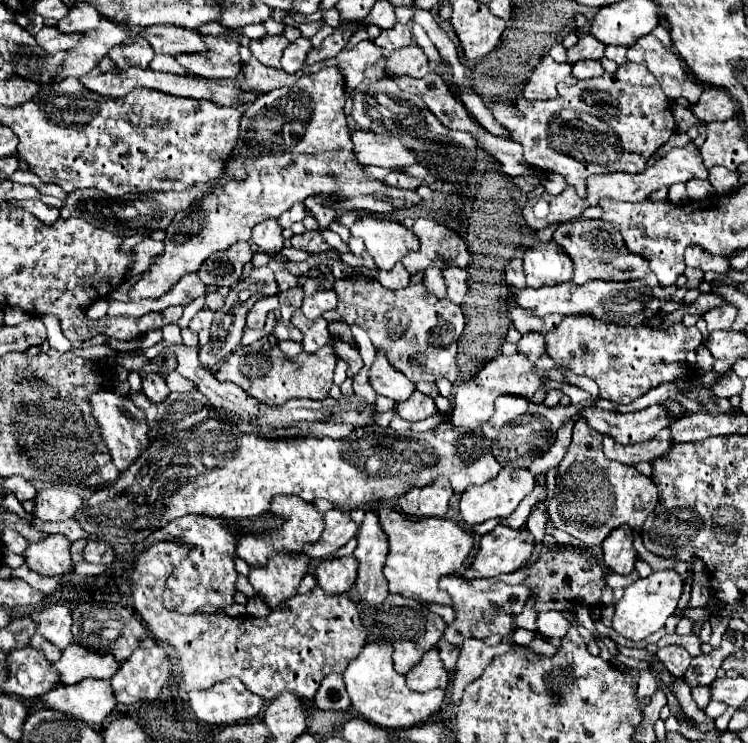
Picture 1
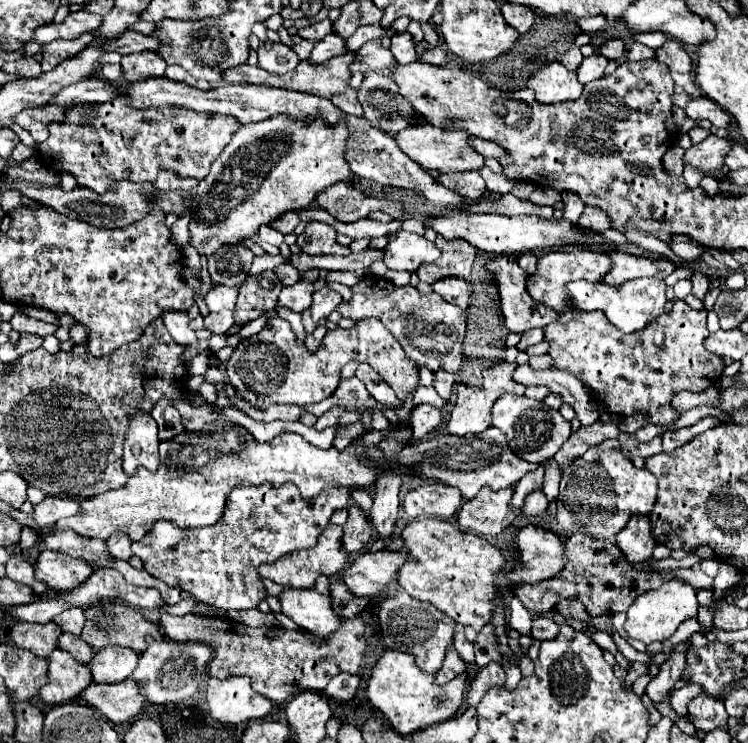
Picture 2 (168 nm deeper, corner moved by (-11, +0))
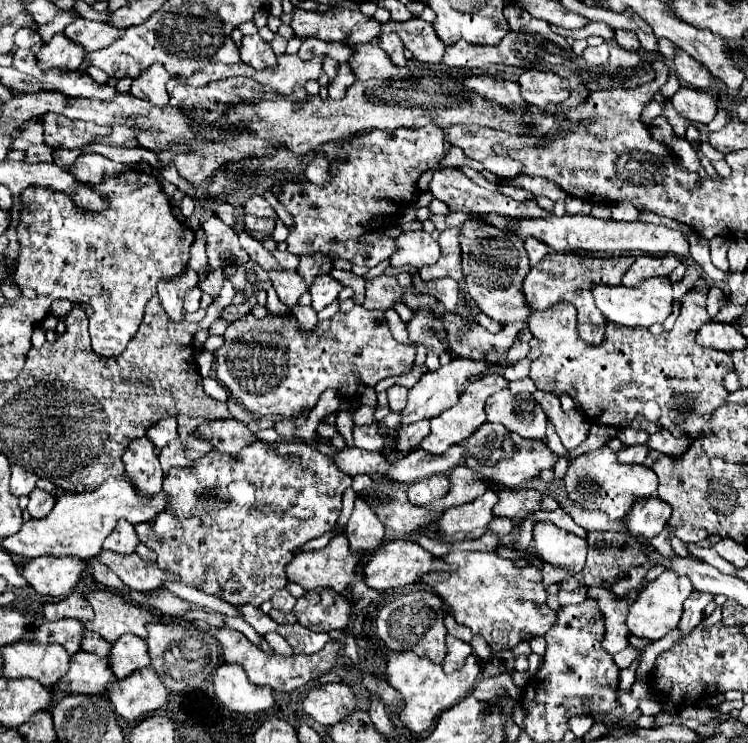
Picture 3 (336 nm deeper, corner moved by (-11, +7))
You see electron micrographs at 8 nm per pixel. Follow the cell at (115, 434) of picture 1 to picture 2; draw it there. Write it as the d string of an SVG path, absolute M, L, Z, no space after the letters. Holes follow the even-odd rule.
M137 412L129 418L129 432L125 436L123 450L123 470L127 476L135 474L137 468L147 468L155 472L159 468L159 438L157 424L149 414Z

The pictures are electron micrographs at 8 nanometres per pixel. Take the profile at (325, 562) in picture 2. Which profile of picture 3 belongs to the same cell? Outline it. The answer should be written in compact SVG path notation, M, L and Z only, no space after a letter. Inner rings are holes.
M337 533L329 545L325 549L319 551L301 551L293 557L291 563L287 563L287 579L293 583L299 583L303 589L315 589L315 587L331 587L337 593L345 591L355 577L357 565L359 565L361 557L359 555L351 555L349 551L349 543L347 543L347 535L345 533Z

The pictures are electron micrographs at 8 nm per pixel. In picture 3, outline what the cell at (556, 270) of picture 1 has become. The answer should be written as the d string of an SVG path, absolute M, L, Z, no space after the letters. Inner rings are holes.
M549 253L537 267L532 267L529 275L525 277L523 293L527 297L527 303L533 309L549 309L559 301L573 303L577 309L579 335L583 335L587 343L599 343L603 339L605 317L595 307L587 285L591 283L619 285L621 275L629 269L633 261L635 257L589 257L589 255L577 255L577 253Z

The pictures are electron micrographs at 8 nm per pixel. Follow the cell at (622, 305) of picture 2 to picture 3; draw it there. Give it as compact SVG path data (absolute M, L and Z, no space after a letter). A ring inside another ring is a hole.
M647 277L637 287L625 285L591 285L591 293L595 297L597 309L605 315L605 319L625 325L625 327L651 327L653 323L663 323L671 315L671 281L667 277Z

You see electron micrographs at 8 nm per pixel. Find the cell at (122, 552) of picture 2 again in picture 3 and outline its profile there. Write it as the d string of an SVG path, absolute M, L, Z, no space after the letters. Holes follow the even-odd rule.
M119 521L117 527L113 529L113 533L105 539L103 549L109 549L109 551L121 553L121 555L131 555L137 545L139 545L139 537L137 537L133 525L129 521Z

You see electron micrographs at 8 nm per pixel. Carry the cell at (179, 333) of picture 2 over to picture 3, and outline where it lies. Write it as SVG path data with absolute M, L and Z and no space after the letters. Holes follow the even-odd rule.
M187 267L183 271L183 277L179 277L179 281L163 281L163 285L159 285L157 293L159 293L161 305L163 305L165 313L171 317L171 321L175 321L175 323L183 321L183 317L185 317L183 297L197 283L199 283L199 275Z

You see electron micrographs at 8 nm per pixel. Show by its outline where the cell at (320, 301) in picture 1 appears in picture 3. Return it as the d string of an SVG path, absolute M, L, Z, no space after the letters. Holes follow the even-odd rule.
M319 275L319 277L315 277L315 281L309 287L309 293L313 297L311 307L319 313L321 309L325 309L327 305L331 305L337 299L337 295L339 295L341 289L343 289L341 283L335 281L331 275Z

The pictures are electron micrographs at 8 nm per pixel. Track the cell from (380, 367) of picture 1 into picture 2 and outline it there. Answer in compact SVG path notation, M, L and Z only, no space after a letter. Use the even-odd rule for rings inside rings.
M279 316L269 318L259 334L241 340L241 344L233 350L225 372L239 398L257 410L265 410L273 404L305 406L321 402L335 392L341 380L341 368L347 362L355 361L367 363L375 372L379 372L379 376L395 390L401 400L405 400L419 382L415 360L407 358L391 332L387 332L379 320L371 318L355 322L355 326L349 330L335 328L333 332L327 332L315 352L309 352L307 346L295 338L291 326L285 320Z

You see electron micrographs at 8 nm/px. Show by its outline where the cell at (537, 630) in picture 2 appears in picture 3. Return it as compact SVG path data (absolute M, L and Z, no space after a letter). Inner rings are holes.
M451 551L441 557L447 563L455 563L457 571L451 575L429 573L419 581L439 595L449 615L473 633L485 637L495 649L511 649L519 643L519 637L529 641L531 637L543 637L555 621L555 611L545 603L545 589L541 585L541 571L537 567L517 567L513 559L505 559L499 553L481 551ZM519 587L525 587L523 591ZM543 593L543 597L539 595ZM543 599L543 601L539 601Z

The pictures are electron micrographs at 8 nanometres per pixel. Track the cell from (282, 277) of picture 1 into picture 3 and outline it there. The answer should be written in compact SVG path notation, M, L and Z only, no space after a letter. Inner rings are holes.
M239 231L239 239L241 239L241 247L249 253L249 257L259 263L263 269L275 269L275 271L283 271L283 267L277 263L277 259L257 241L253 239L247 231Z

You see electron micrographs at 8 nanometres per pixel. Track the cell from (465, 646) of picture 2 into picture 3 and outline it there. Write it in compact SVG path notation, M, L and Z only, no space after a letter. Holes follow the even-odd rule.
M447 615L445 617L445 627L447 627L447 631L453 635L453 637L457 637L457 639L461 639L461 641L465 641L465 643L469 643L471 641L471 629L467 629L467 627L463 627L463 625L459 625L451 615Z

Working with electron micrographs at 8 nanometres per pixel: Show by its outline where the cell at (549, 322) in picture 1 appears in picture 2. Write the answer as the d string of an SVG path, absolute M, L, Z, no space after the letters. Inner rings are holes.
M489 256L487 262L487 272L493 274L493 284L497 284L499 288L499 298L501 298L501 314L503 314L503 324L509 332L517 332L523 334L525 330L531 328L545 328L547 324L555 322L559 318L559 314L539 302L535 302L529 294L527 294L527 272L517 264L517 260L513 256Z

